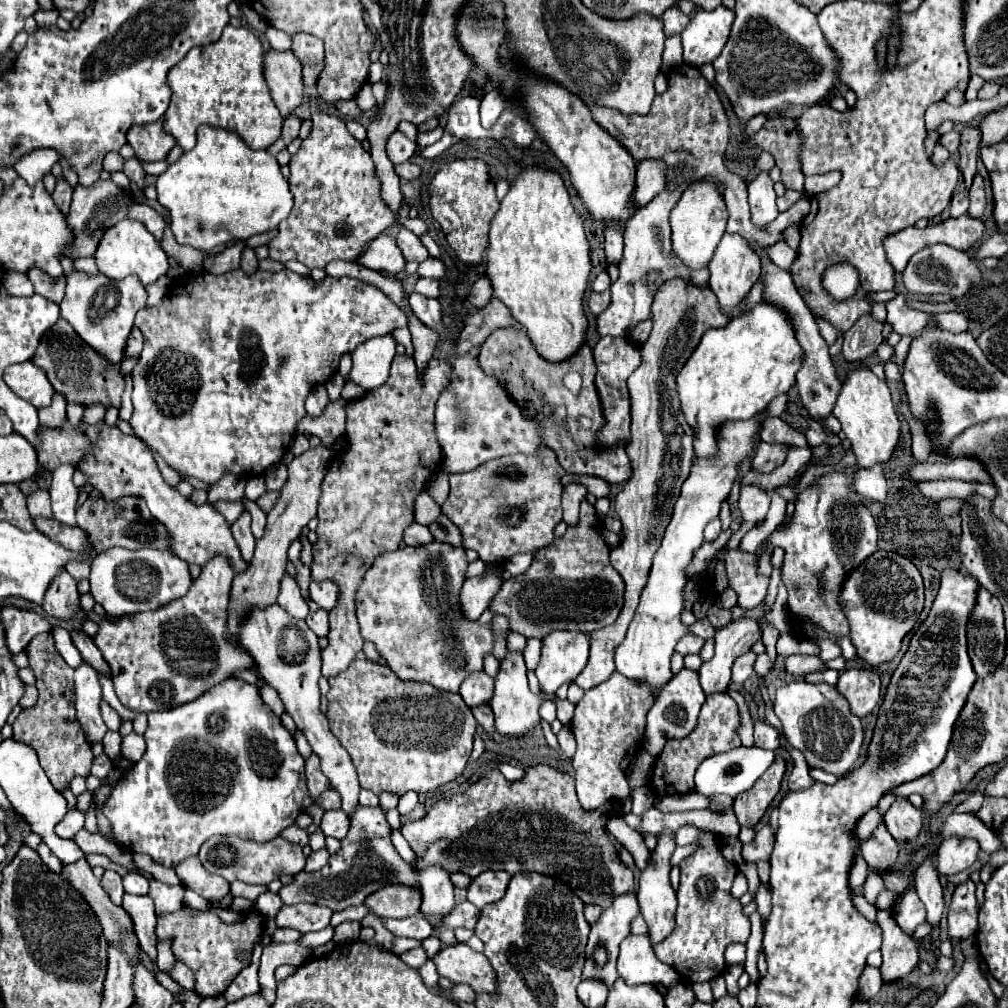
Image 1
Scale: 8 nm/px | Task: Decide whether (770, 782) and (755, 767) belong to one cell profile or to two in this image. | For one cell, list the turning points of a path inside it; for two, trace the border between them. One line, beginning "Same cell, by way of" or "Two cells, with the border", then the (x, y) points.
Two cells, with the border (742, 793), (746, 793), (751, 789), (755, 781), (758, 781), (759, 777), (762, 777), (763, 773), (767, 772), (767, 769), (773, 764), (777, 753)

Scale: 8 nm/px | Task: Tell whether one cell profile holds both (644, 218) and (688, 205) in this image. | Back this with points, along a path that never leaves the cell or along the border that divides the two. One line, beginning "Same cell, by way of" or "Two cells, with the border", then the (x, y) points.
Two cells, with the border (689, 269), (673, 253), (670, 214), (673, 207), (677, 205), (679, 199), (683, 196), (683, 193), (697, 181)

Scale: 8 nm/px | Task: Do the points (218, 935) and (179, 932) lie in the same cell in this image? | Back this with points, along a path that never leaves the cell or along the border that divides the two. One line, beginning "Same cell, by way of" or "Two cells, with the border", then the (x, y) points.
Same cell, by way of (198, 933)

